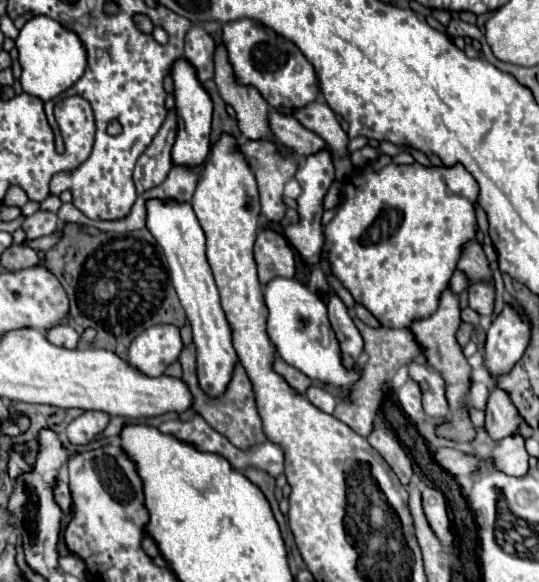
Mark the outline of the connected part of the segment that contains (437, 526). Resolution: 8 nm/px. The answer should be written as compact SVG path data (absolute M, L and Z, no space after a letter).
M422 487L422 503L424 503L424 513L428 517L432 531L442 541L442 545L450 549L452 547L452 533L450 533L450 519L446 513L444 495L438 489Z

